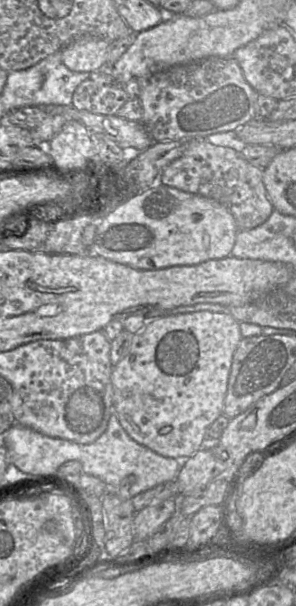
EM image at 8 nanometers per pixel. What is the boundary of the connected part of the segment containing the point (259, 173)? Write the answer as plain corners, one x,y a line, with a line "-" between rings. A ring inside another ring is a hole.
205,137
187,141
187,148
182,156
164,169
160,183
218,201
233,215
238,230
261,225
275,209
263,182
263,169
250,164
233,148
214,145

